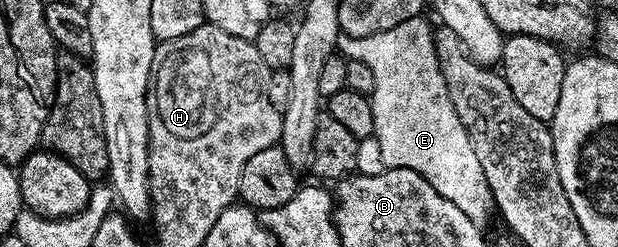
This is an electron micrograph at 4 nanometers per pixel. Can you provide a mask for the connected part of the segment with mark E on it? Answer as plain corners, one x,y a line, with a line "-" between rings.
423,17
401,21
399,25
367,37
339,36
338,50
347,59
365,61
369,69
373,69
375,88
369,96
373,109
374,136
381,145
382,160
386,168
400,167
413,169
441,193
441,197
449,197
473,225
481,229
493,219
493,200
491,190
485,181
485,173
481,169
481,161
477,161
477,153
473,153
473,145
465,133
465,125
457,117
457,109
453,109
453,101
449,101
449,89
445,89
445,77
441,77
441,69
437,65
435,46
433,45
433,27

